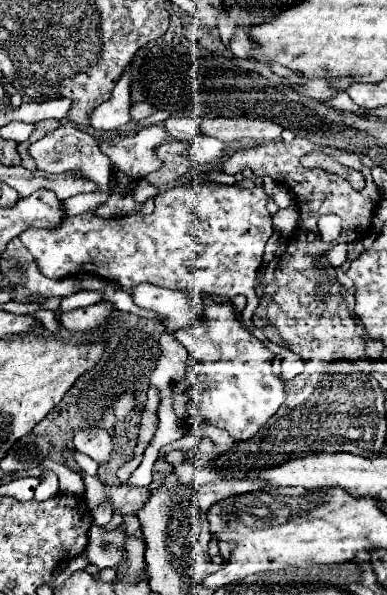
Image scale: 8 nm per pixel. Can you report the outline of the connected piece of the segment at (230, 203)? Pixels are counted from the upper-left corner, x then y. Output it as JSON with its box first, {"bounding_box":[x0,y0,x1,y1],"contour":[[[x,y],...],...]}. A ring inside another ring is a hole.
{"bounding_box":[19,184,304,380],"contour":[[[180,184],[176,188],[164,190],[154,198],[154,212],[150,216],[120,216],[120,218],[98,218],[94,214],[80,214],[72,218],[64,218],[64,222],[56,230],[29,228],[22,232],[19,239],[32,254],[40,272],[52,280],[68,278],[68,276],[102,276],[104,280],[118,282],[118,286],[126,288],[128,292],[132,286],[140,282],[148,282],[154,286],[164,286],[170,290],[192,290],[204,294],[218,294],[226,298],[234,298],[236,294],[244,294],[247,304],[242,313],[242,323],[256,338],[262,341],[278,358],[282,358],[280,378],[292,380],[298,376],[304,366],[302,360],[290,352],[288,348],[280,348],[272,343],[262,330],[253,323],[253,315],[260,300],[254,292],[256,286],[256,272],[262,266],[264,246],[268,238],[274,234],[272,230],[272,216],[266,210],[268,196],[262,186],[240,188],[240,186],[226,186],[226,184]]]}

